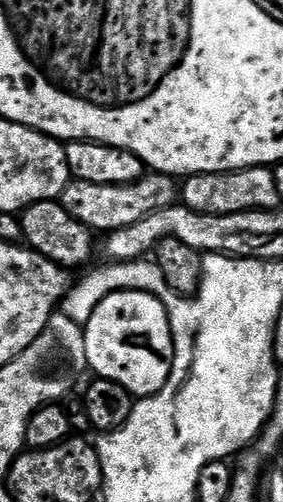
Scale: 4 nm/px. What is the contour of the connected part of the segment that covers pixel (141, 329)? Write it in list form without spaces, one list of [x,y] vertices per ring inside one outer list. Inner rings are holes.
[[[120,291],[103,297],[91,313],[91,321],[85,328],[84,362],[94,372],[96,378],[115,381],[123,385],[127,393],[134,397],[157,395],[173,364],[173,334],[169,324],[169,314],[156,297],[146,291]]]

